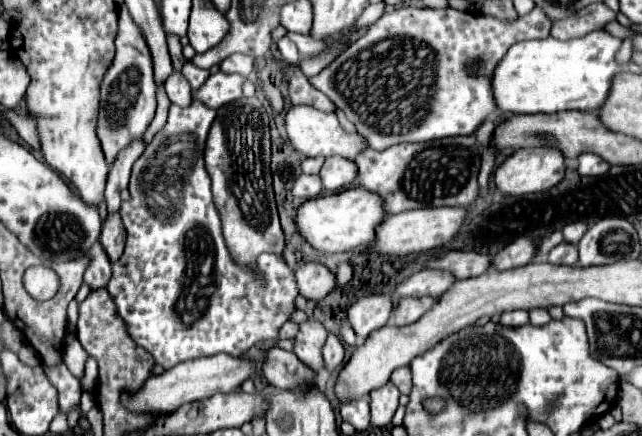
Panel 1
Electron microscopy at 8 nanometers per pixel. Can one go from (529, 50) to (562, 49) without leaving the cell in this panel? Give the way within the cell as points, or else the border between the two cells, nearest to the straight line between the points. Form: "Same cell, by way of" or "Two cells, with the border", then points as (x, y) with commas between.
Same cell, by way of (545, 52)

